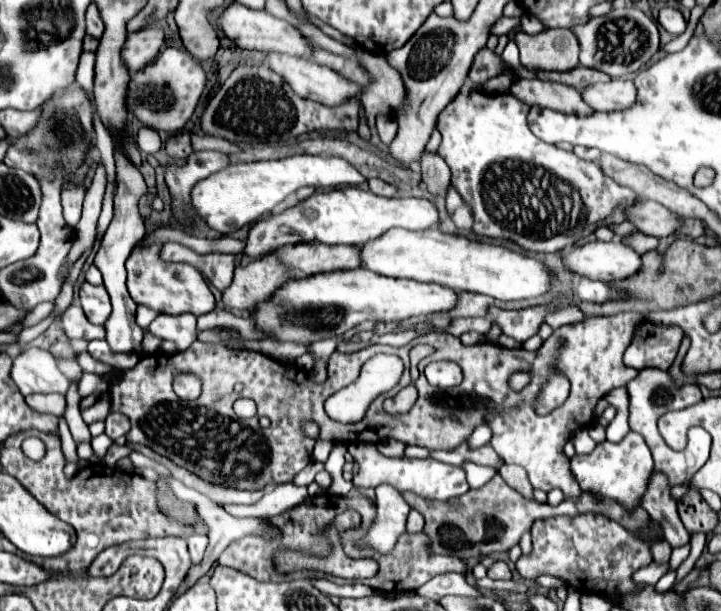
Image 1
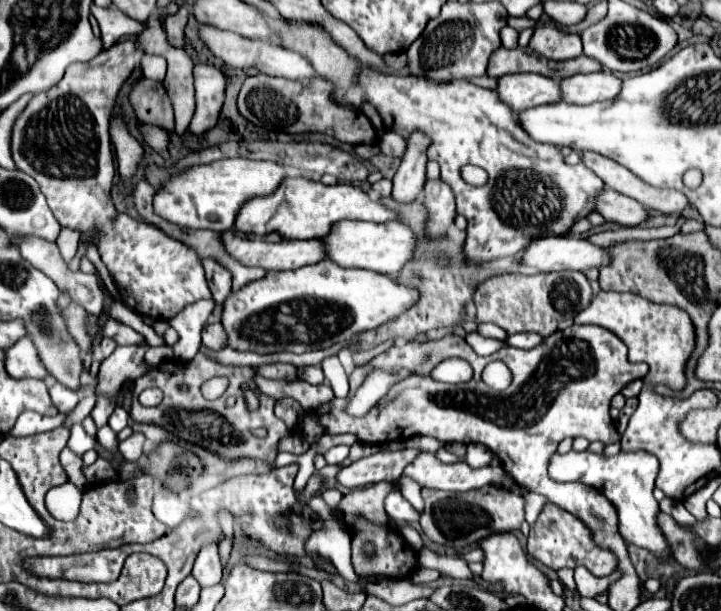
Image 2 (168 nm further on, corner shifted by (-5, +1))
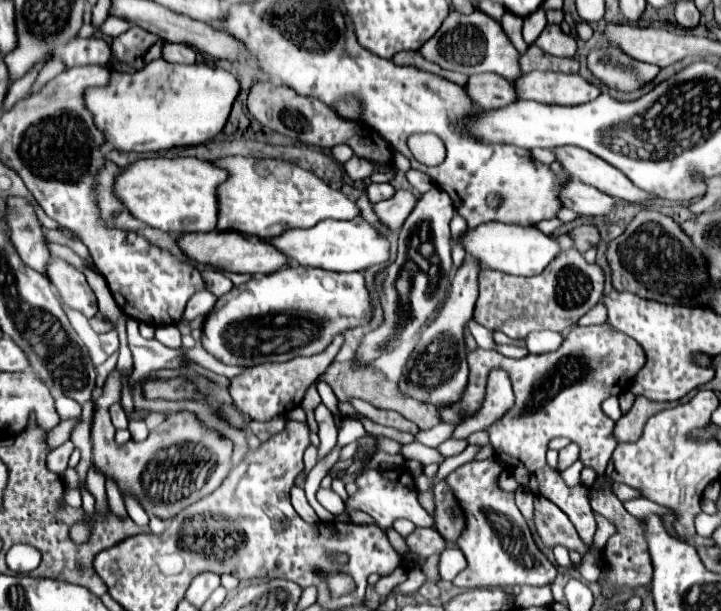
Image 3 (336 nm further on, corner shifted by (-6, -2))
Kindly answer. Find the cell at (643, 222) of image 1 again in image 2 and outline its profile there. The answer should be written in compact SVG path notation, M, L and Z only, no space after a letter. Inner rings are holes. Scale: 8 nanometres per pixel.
M605 187L599 193L599 203L595 203L595 205L597 205L597 213L603 215L607 221L613 221L613 223L625 225L625 227L635 227L649 217L649 213L645 211L645 207L641 203L637 203L635 199L629 199L609 187Z

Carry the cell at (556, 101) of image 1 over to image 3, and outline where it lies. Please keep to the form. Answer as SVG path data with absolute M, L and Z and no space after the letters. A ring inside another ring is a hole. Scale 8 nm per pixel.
M474 74L466 88L468 96L484 110L498 110L518 100L514 82L496 74Z

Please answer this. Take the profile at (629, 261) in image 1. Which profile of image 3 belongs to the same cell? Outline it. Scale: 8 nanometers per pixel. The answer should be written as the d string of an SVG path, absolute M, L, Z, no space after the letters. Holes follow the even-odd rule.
M486 222L484 226L478 226L476 230L468 230L460 238L462 246L466 248L468 254L476 256L482 266L504 272L504 274L514 274L514 276L536 276L546 270L546 266L562 252L558 242L540 232L538 228L522 228L522 226L508 226L500 222Z

